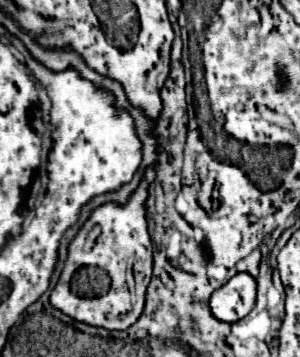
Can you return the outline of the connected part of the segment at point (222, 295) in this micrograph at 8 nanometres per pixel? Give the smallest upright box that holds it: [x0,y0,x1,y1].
[209,272,255,322]

